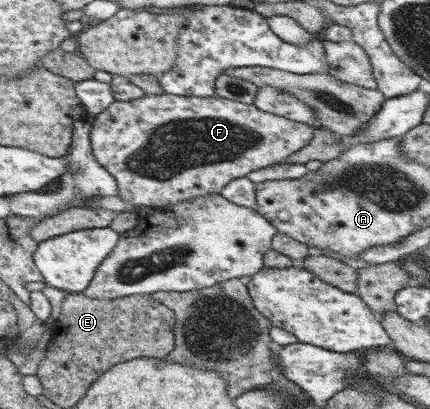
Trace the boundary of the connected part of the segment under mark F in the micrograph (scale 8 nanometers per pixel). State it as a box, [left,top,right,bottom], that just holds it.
[91,93,314,211]

